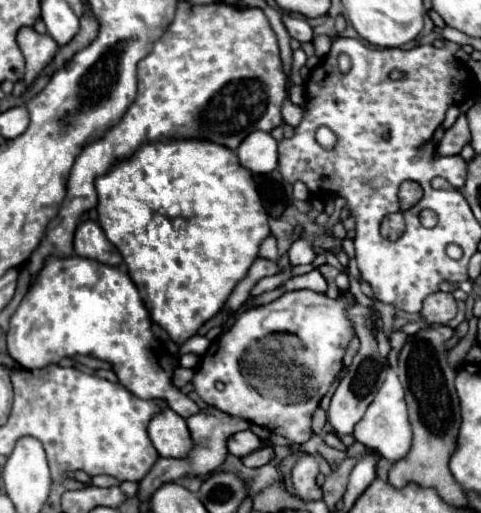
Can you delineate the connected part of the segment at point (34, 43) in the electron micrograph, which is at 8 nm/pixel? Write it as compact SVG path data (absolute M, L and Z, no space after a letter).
M24 27L18 35L18 45L26 57L26 75L24 83L30 87L42 69L54 59L58 45L50 35L38 35L34 29Z

